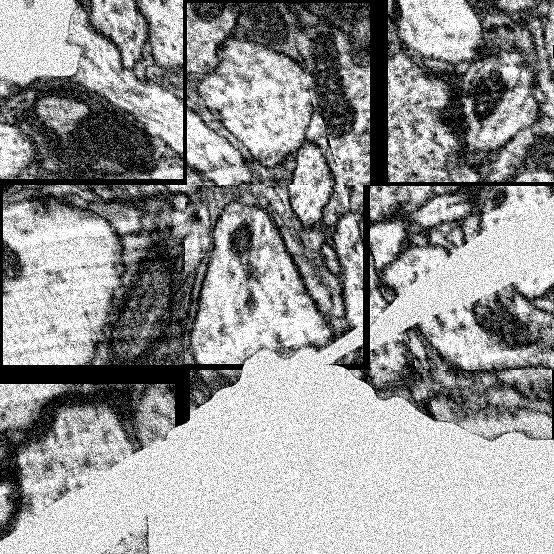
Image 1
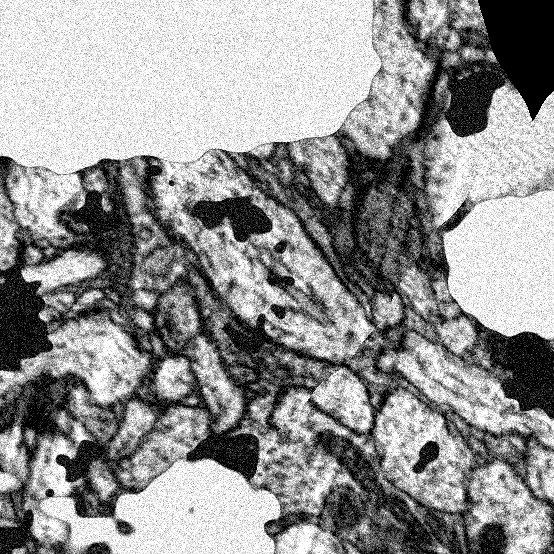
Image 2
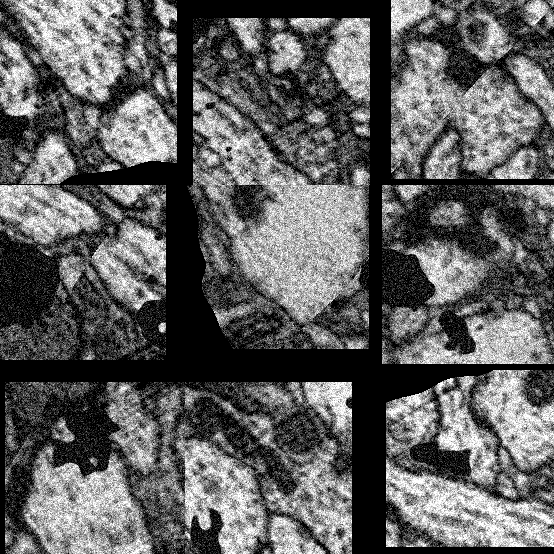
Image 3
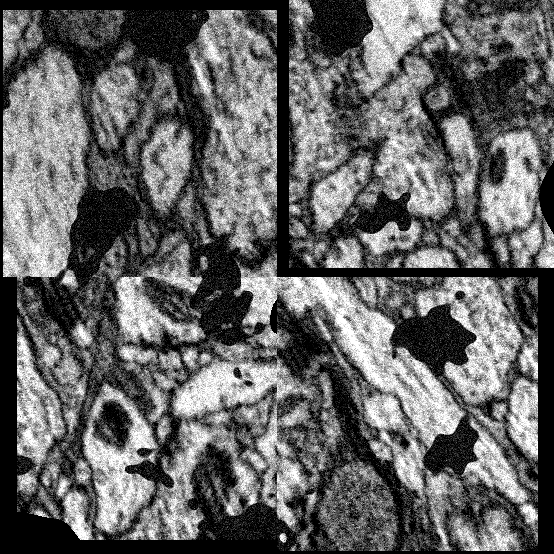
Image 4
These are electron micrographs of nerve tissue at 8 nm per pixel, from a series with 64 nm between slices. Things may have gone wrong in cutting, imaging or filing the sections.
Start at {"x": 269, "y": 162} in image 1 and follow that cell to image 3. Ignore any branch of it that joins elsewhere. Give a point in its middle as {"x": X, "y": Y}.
{"x": 217, "y": 502}

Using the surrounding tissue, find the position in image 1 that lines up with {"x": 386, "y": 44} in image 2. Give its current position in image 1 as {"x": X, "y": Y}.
{"x": 48, "y": 490}

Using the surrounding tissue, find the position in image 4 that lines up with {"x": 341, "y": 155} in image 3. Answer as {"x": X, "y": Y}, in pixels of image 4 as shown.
{"x": 92, "y": 384}

